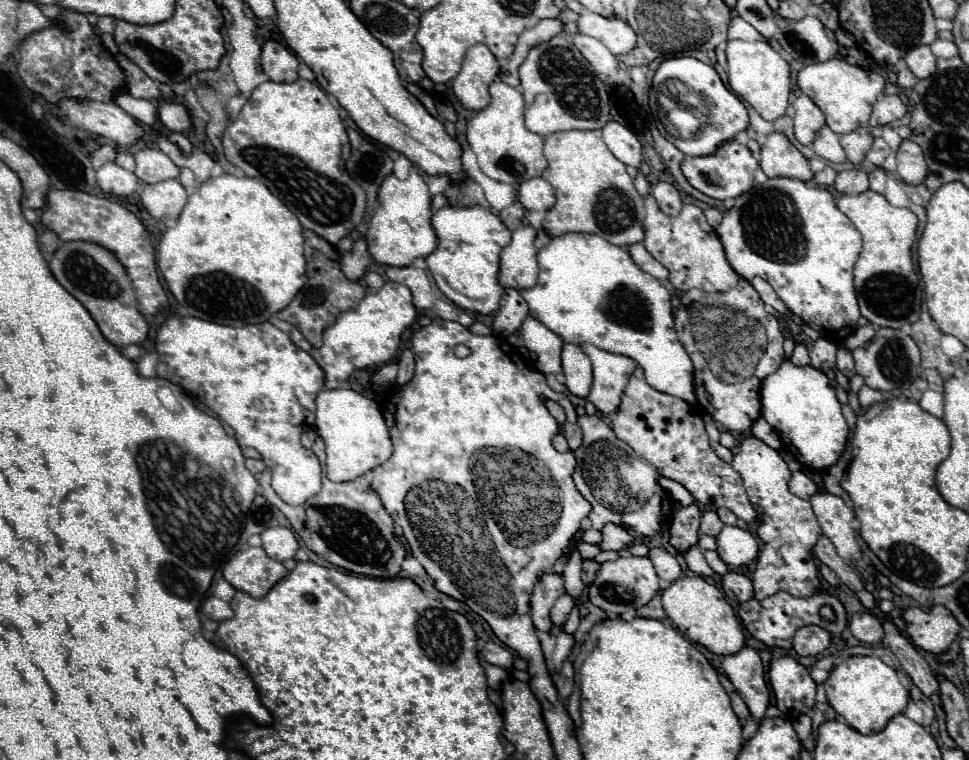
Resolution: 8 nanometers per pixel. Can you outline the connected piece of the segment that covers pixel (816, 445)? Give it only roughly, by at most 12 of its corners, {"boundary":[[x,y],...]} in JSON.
{"boundary":[[790,360],[760,392],[762,416],[814,470],[850,432],[824,372]]}

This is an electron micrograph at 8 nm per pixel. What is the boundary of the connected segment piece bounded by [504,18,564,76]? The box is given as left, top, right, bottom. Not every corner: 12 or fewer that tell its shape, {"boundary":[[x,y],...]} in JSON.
{"boundary":[[558,18],[540,20],[520,36],[504,72],[514,76],[536,44],[564,30]]}

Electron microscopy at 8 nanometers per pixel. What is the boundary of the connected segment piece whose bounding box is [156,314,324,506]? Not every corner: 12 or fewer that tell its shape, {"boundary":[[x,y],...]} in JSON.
{"boundary":[[170,316],[158,376],[272,466],[300,506],[322,488],[300,444],[324,372],[270,322]]}

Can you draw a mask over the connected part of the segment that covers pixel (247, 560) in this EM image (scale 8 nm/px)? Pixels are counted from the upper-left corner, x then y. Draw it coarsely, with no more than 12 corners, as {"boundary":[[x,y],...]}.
{"boundary":[[262,546],[238,552],[224,578],[254,598],[264,598],[288,568]]}

